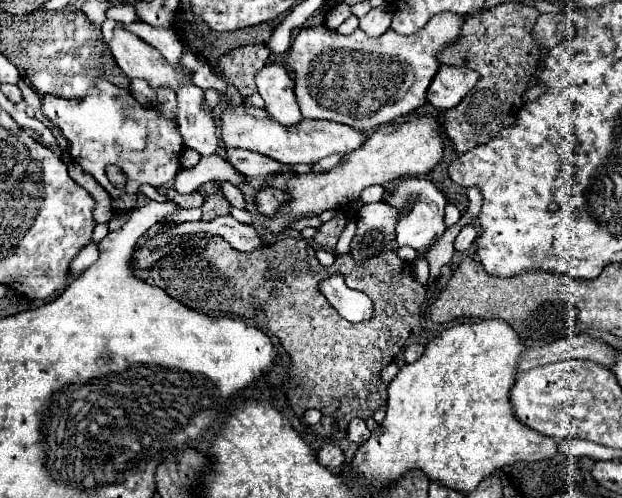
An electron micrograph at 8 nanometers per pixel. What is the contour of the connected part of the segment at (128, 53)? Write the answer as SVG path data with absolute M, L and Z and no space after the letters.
M117 27L113 39L109 41L109 49L129 79L147 79L155 91L163 87L173 89L173 93L179 91L181 81L177 79L177 69L171 67L157 49L149 47L139 37Z

